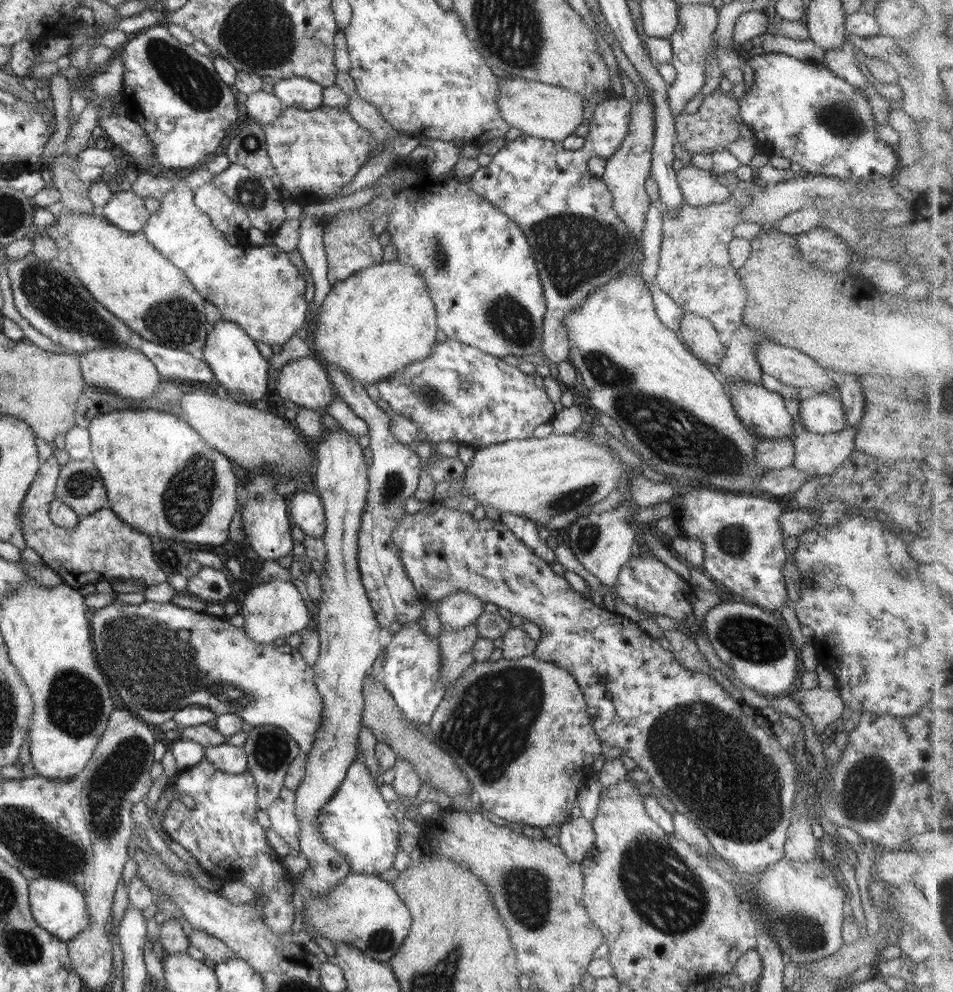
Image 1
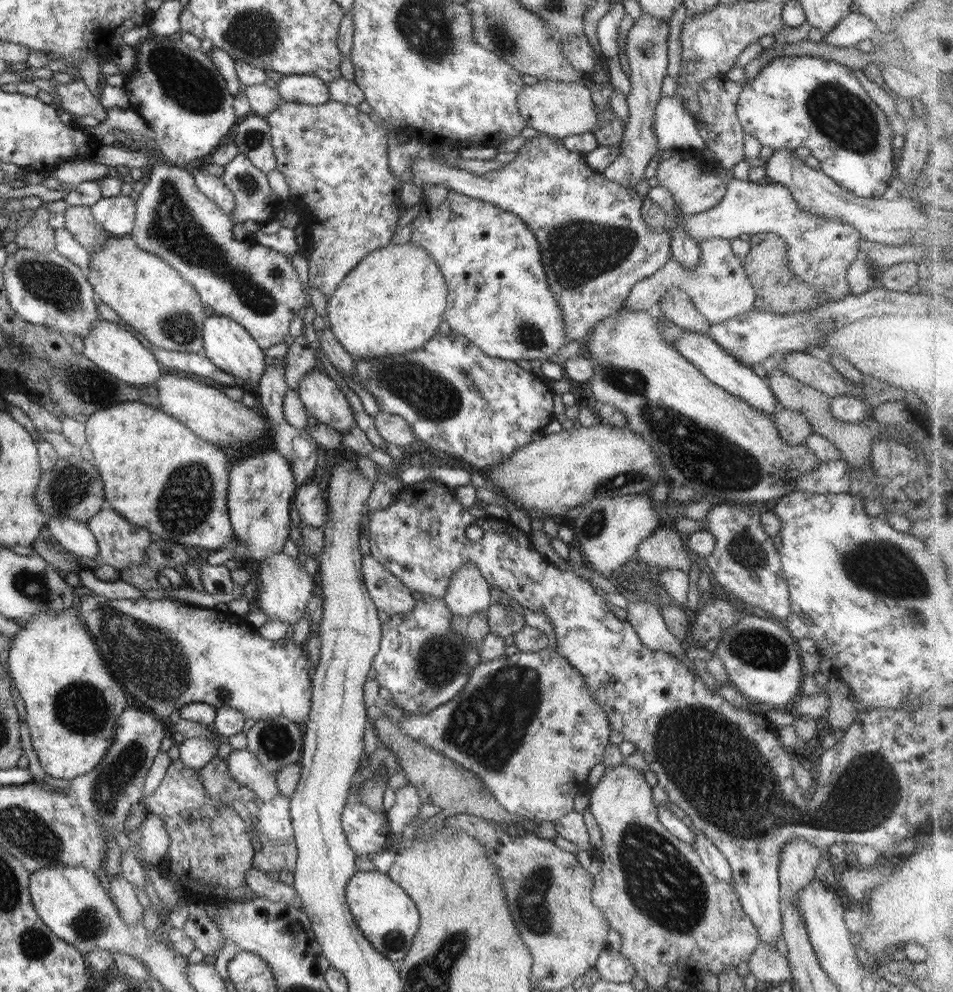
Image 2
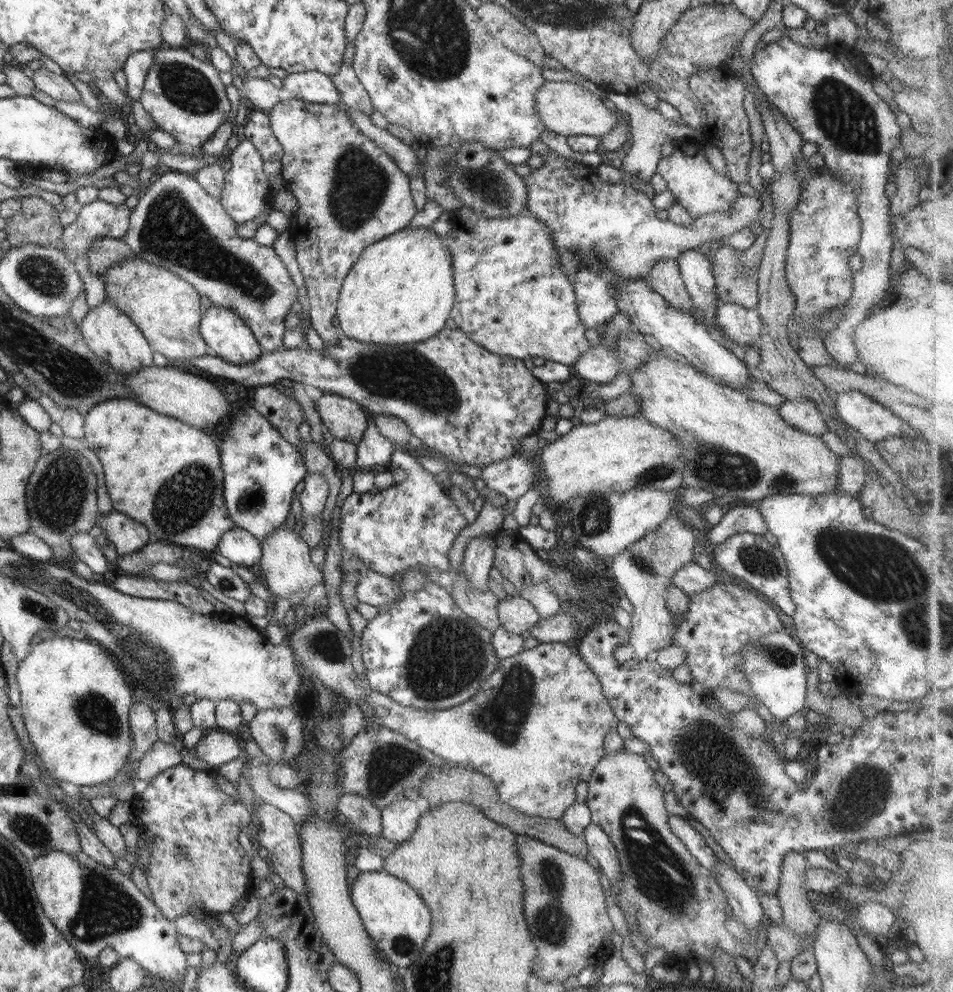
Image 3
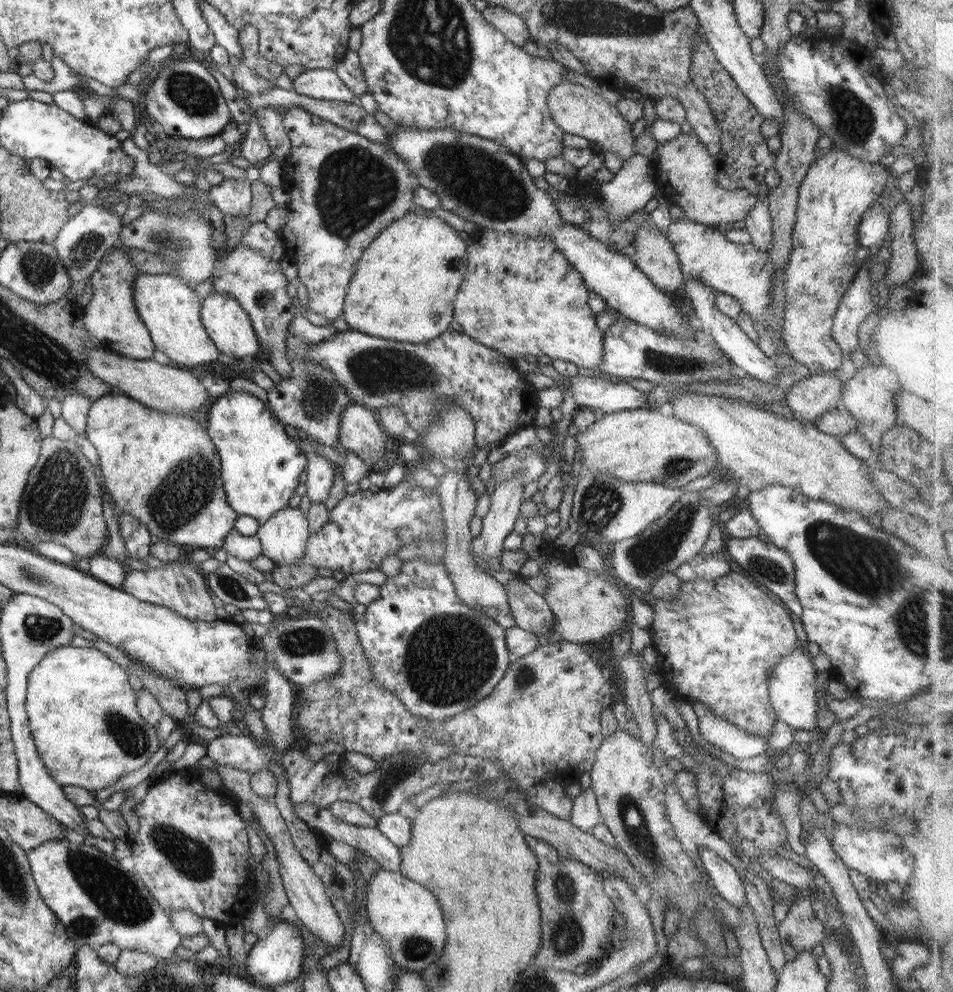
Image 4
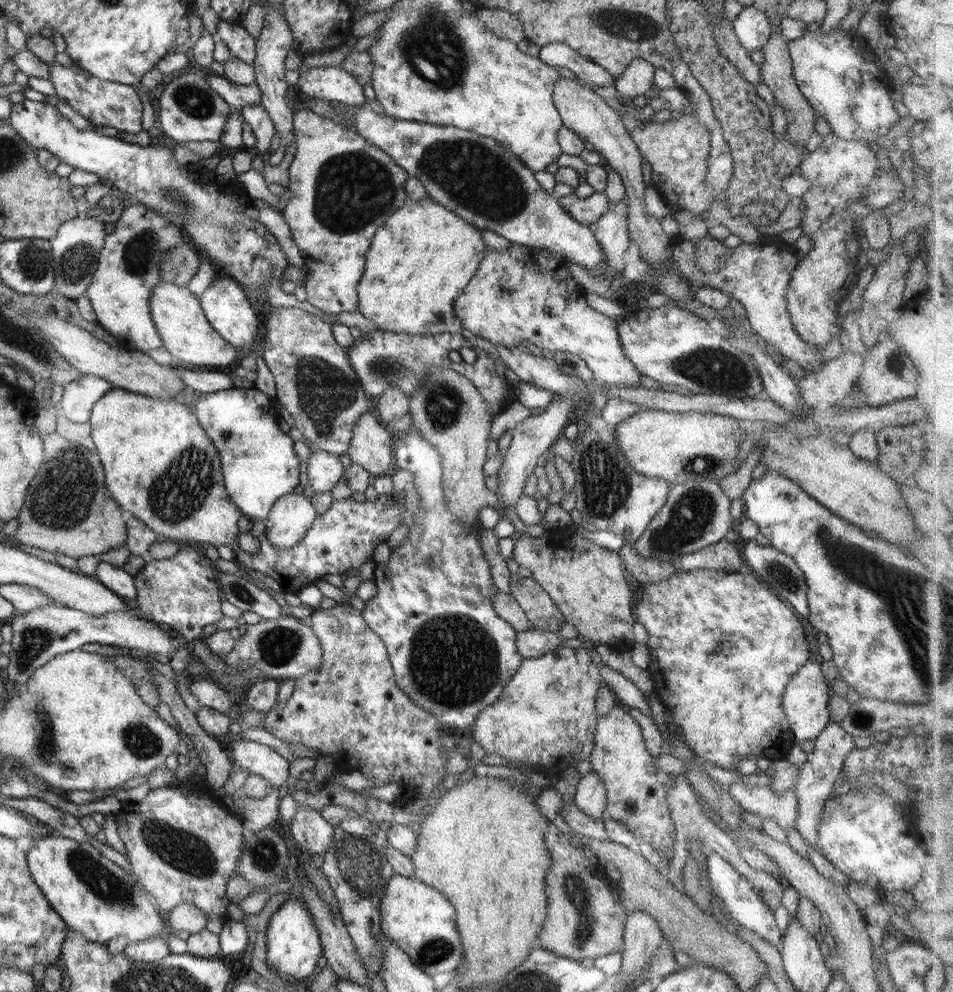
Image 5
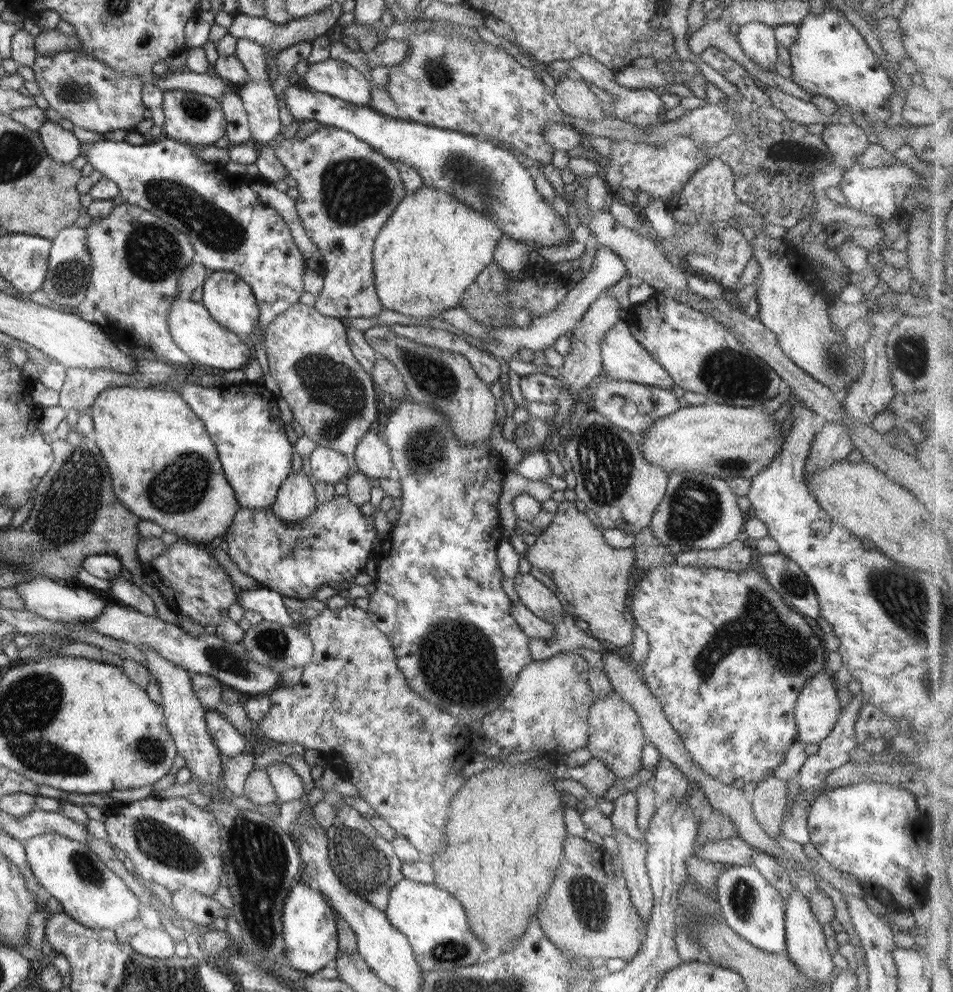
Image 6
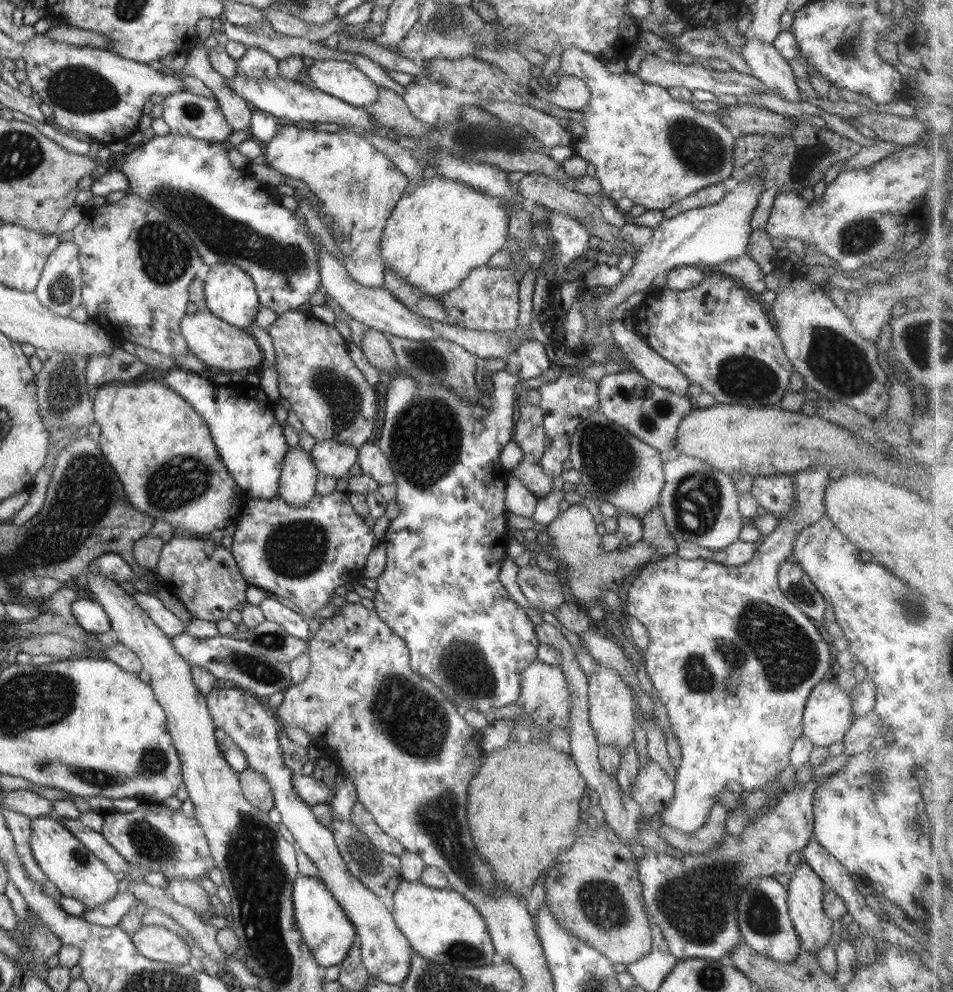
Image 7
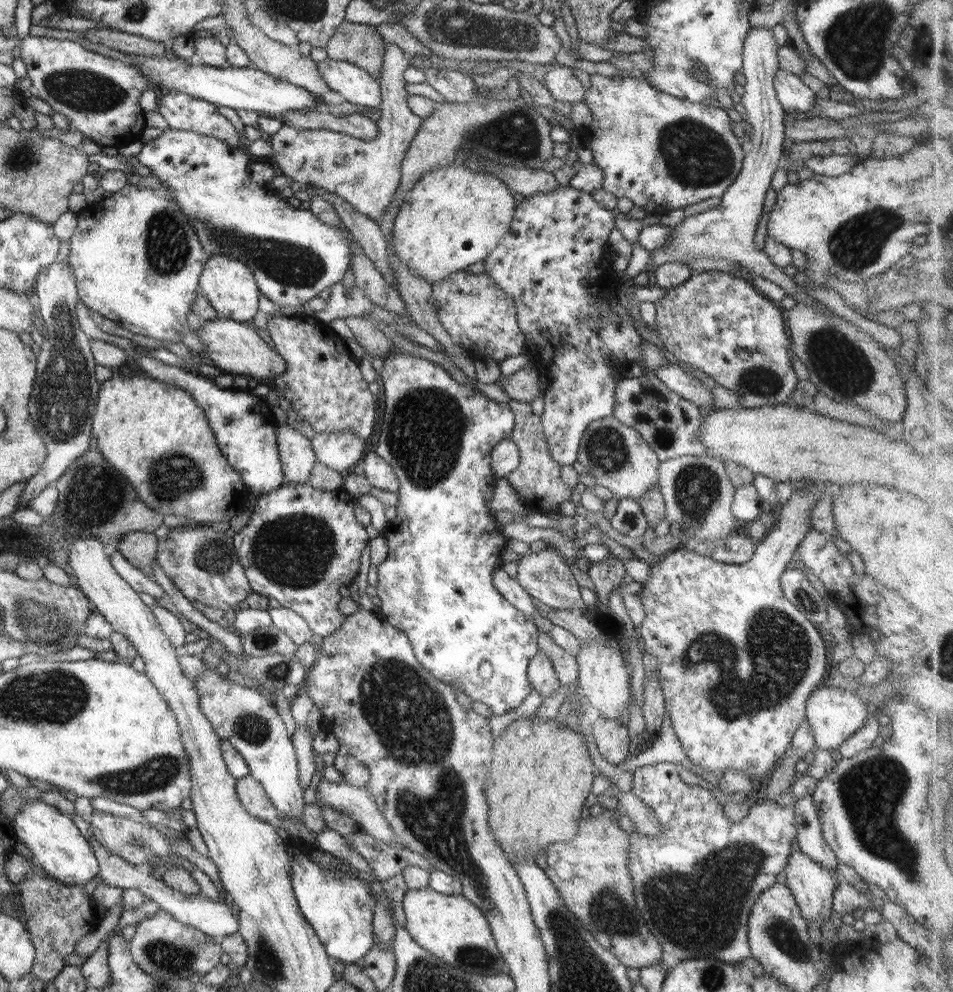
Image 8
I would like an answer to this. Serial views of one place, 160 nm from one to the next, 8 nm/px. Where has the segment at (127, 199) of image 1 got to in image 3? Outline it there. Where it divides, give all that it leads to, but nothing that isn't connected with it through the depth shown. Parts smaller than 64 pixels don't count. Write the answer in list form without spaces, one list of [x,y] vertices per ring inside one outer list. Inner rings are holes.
[[[98,199],[90,204],[77,206],[76,209],[77,219],[65,228],[64,246],[61,247],[72,260],[75,260],[78,255],[86,255],[96,237],[109,236],[122,239],[128,232],[131,210],[128,209],[126,203],[112,204]]]

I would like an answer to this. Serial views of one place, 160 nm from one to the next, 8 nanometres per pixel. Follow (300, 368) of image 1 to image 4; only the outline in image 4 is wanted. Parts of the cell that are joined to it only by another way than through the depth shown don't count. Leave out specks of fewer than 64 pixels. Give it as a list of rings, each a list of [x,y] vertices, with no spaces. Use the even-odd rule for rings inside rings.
[[[352,403],[340,415],[338,440],[346,451],[356,453],[363,461],[370,461],[372,468],[380,468],[386,444],[392,438],[382,428],[375,411]]]

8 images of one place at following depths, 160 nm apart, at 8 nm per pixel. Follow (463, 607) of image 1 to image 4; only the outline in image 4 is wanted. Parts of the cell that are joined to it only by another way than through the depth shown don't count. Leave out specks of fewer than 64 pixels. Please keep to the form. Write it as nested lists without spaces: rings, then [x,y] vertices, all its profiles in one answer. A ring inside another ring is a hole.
[[[519,474],[496,485],[490,496],[490,511],[482,518],[482,532],[471,543],[472,553],[480,560],[488,563],[505,550],[504,541],[513,532],[515,522],[521,516],[523,490]]]

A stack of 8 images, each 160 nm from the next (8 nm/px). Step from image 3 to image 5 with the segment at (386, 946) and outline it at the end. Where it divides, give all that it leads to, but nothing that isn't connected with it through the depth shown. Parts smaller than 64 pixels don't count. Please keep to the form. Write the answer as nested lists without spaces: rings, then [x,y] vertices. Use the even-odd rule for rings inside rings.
[[[394,873],[383,888],[384,894],[380,899],[380,928],[392,944],[403,950],[410,960],[431,976],[454,970],[460,966],[463,946],[455,923],[456,913],[452,903],[439,891],[423,882],[416,881],[401,874]]]

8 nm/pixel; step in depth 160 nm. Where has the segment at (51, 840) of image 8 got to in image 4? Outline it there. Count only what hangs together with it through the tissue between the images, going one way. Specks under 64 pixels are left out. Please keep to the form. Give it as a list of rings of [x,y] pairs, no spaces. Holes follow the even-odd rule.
[[[52,840],[27,851],[31,873],[38,884],[44,902],[64,923],[67,933],[80,946],[87,944],[96,950],[102,945],[116,945],[124,950],[137,950],[155,956],[160,963],[175,960],[176,948],[181,944],[181,934],[172,924],[169,911],[159,905],[152,893],[134,872],[124,872],[120,863],[94,845],[70,844],[65,840]]]

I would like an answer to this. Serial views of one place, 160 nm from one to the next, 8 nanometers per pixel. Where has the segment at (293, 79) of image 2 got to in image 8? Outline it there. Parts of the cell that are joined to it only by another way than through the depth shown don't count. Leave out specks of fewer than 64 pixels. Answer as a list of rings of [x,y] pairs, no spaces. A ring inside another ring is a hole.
[[[326,59],[324,62],[318,62],[318,75],[324,78],[328,89],[332,89],[346,99],[346,108],[350,109],[355,105],[370,107],[370,109],[380,108],[382,94],[377,78],[361,70],[358,66],[348,62]]]

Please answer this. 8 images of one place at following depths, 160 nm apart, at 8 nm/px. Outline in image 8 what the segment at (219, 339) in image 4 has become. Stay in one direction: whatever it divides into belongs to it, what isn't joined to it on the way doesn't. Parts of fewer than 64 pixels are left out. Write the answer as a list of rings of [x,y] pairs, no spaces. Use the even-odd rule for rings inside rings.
[[[212,254],[203,266],[199,278],[199,291],[218,312],[220,318],[251,323],[258,312],[260,291],[252,271],[243,262],[227,254]]]

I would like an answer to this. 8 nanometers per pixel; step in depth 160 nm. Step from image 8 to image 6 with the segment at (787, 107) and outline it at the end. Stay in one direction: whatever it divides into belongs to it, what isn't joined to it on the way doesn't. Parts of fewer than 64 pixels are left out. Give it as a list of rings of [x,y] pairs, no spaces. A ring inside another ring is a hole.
[[[760,22],[744,23],[735,38],[752,62],[766,70],[774,71],[773,66],[779,63],[779,44],[775,38],[774,27]]]

